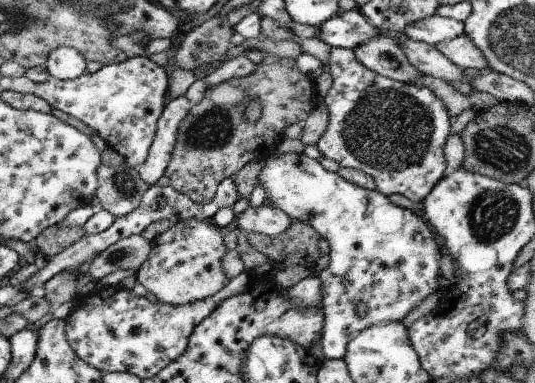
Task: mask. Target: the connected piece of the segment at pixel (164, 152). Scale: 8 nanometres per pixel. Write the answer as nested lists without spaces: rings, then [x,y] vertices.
[[[178,96],[164,104],[156,122],[154,137],[148,148],[146,159],[136,168],[140,179],[147,186],[154,184],[163,176],[175,144],[176,130],[190,108],[191,105],[184,96]]]

